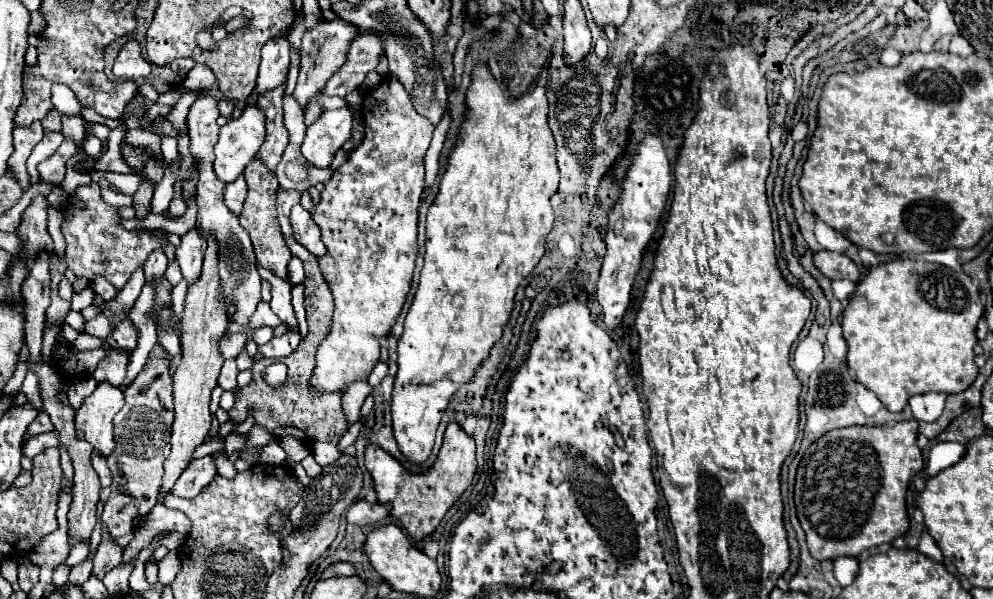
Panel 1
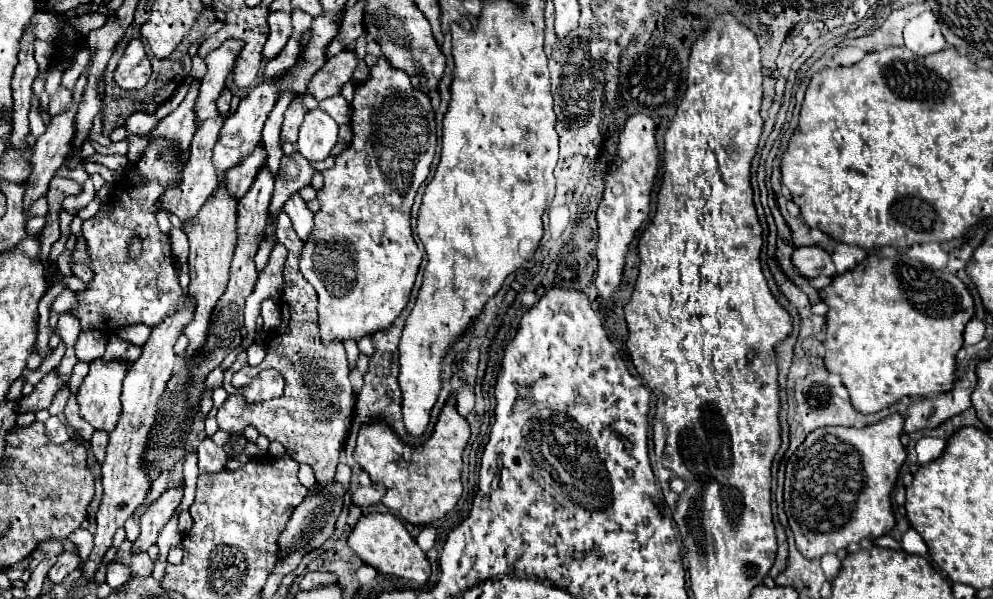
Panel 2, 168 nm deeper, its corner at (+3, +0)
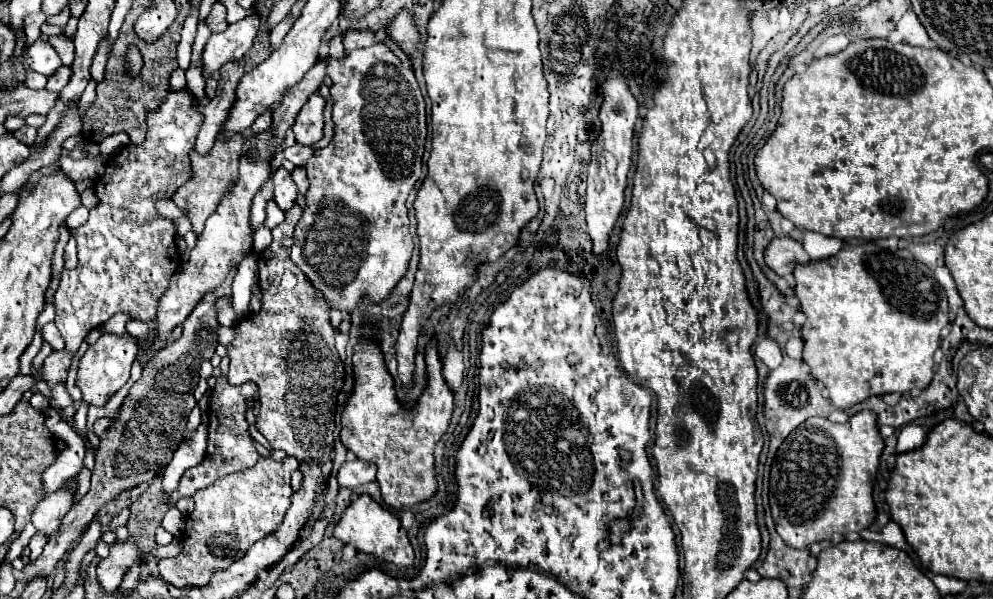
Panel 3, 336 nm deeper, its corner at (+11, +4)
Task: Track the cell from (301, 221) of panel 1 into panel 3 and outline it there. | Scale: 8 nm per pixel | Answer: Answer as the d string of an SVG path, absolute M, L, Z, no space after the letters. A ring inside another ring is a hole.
M280 166L272 174L272 182L274 182L274 200L276 200L276 204L284 212L288 212L288 208L292 208L292 204L296 202L296 194L298 194L298 188L296 188L290 172Z

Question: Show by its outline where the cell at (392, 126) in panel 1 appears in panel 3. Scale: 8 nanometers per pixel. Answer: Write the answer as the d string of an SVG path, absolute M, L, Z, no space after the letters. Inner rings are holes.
M350 28L342 36L342 42L344 58L326 60L326 70L332 78L334 138L326 148L314 150L314 156L306 164L310 188L306 192L304 214L296 224L290 258L330 306L348 314L360 304L362 296L374 302L386 300L406 274L414 250L406 198L422 174L426 110L412 68L384 42L378 42L372 30Z

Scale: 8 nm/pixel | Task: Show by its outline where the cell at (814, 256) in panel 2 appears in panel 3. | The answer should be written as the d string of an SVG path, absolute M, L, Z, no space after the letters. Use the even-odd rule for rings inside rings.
M790 236L774 238L764 250L766 266L772 268L778 276L788 276L794 272L796 264L808 264L810 256L802 248L800 242L792 240Z

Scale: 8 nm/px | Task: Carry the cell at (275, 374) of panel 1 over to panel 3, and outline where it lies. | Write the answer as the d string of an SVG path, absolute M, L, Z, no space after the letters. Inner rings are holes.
M228 356L223 357L219 365L221 377L216 380L216 386L212 388L212 394L210 394L210 406L208 406L210 422L208 422L206 458L198 466L192 466L182 474L180 482L178 482L178 488L170 494L172 504L176 504L182 496L194 496L194 492L210 486L218 478L224 478L228 474L252 468L260 460L260 454L254 446L254 438L250 436L248 422L246 422L246 400L254 396L258 386L254 382L246 382L246 384L240 384L240 386L228 384L229 364Z

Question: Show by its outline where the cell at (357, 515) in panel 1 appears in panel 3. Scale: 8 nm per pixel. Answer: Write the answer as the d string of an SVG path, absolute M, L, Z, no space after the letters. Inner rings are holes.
M352 460L352 462L344 462L336 474L338 484L346 486L346 488L356 488L360 484L368 484L376 480L376 468L370 462L364 460Z

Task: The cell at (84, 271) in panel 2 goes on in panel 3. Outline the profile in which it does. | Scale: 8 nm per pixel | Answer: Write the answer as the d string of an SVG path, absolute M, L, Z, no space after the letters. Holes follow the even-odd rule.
M70 236L68 244L64 248L64 264L66 264L66 268L74 268L76 262L78 262L78 258L76 258L76 240L74 240L74 236Z

